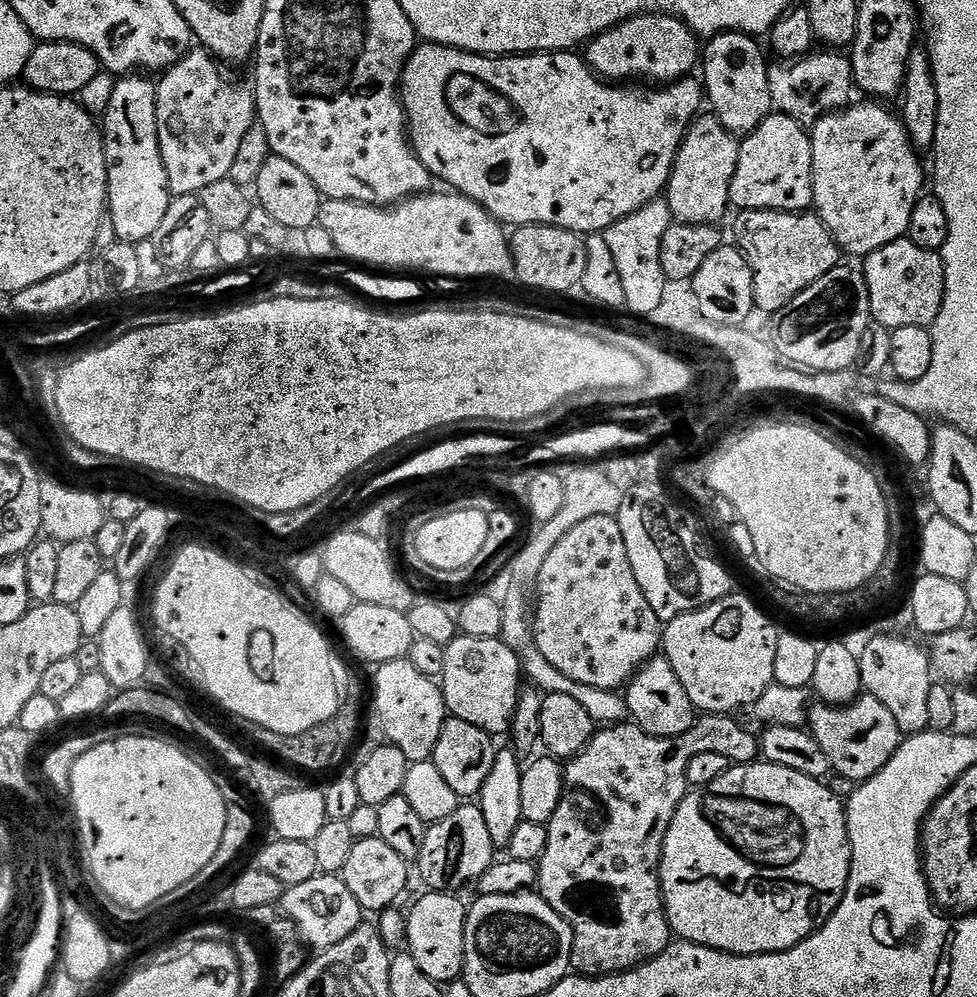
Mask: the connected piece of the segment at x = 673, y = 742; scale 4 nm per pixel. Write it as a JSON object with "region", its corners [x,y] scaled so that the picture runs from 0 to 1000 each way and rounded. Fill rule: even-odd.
{"region":[[[721,716],[712,723],[705,734],[697,738],[670,738],[661,736],[650,724],[640,724],[618,728],[607,738],[597,753],[580,763],[577,770],[577,795],[575,804],[571,804],[571,812],[567,812],[567,820],[563,820],[559,853],[551,864],[549,885],[552,899],[568,913],[577,924],[585,929],[585,971],[595,979],[613,981],[636,975],[646,975],[657,967],[663,966],[670,959],[677,959],[685,947],[689,946],[690,936],[684,928],[684,918],[680,912],[680,899],[676,895],[676,862],[680,852],[680,842],[686,832],[686,824],[690,820],[692,810],[700,803],[706,793],[704,784],[704,766],[714,760],[714,756],[739,756],[746,761],[749,768],[754,766],[773,766],[779,757],[775,735],[760,730],[749,716]]]}

